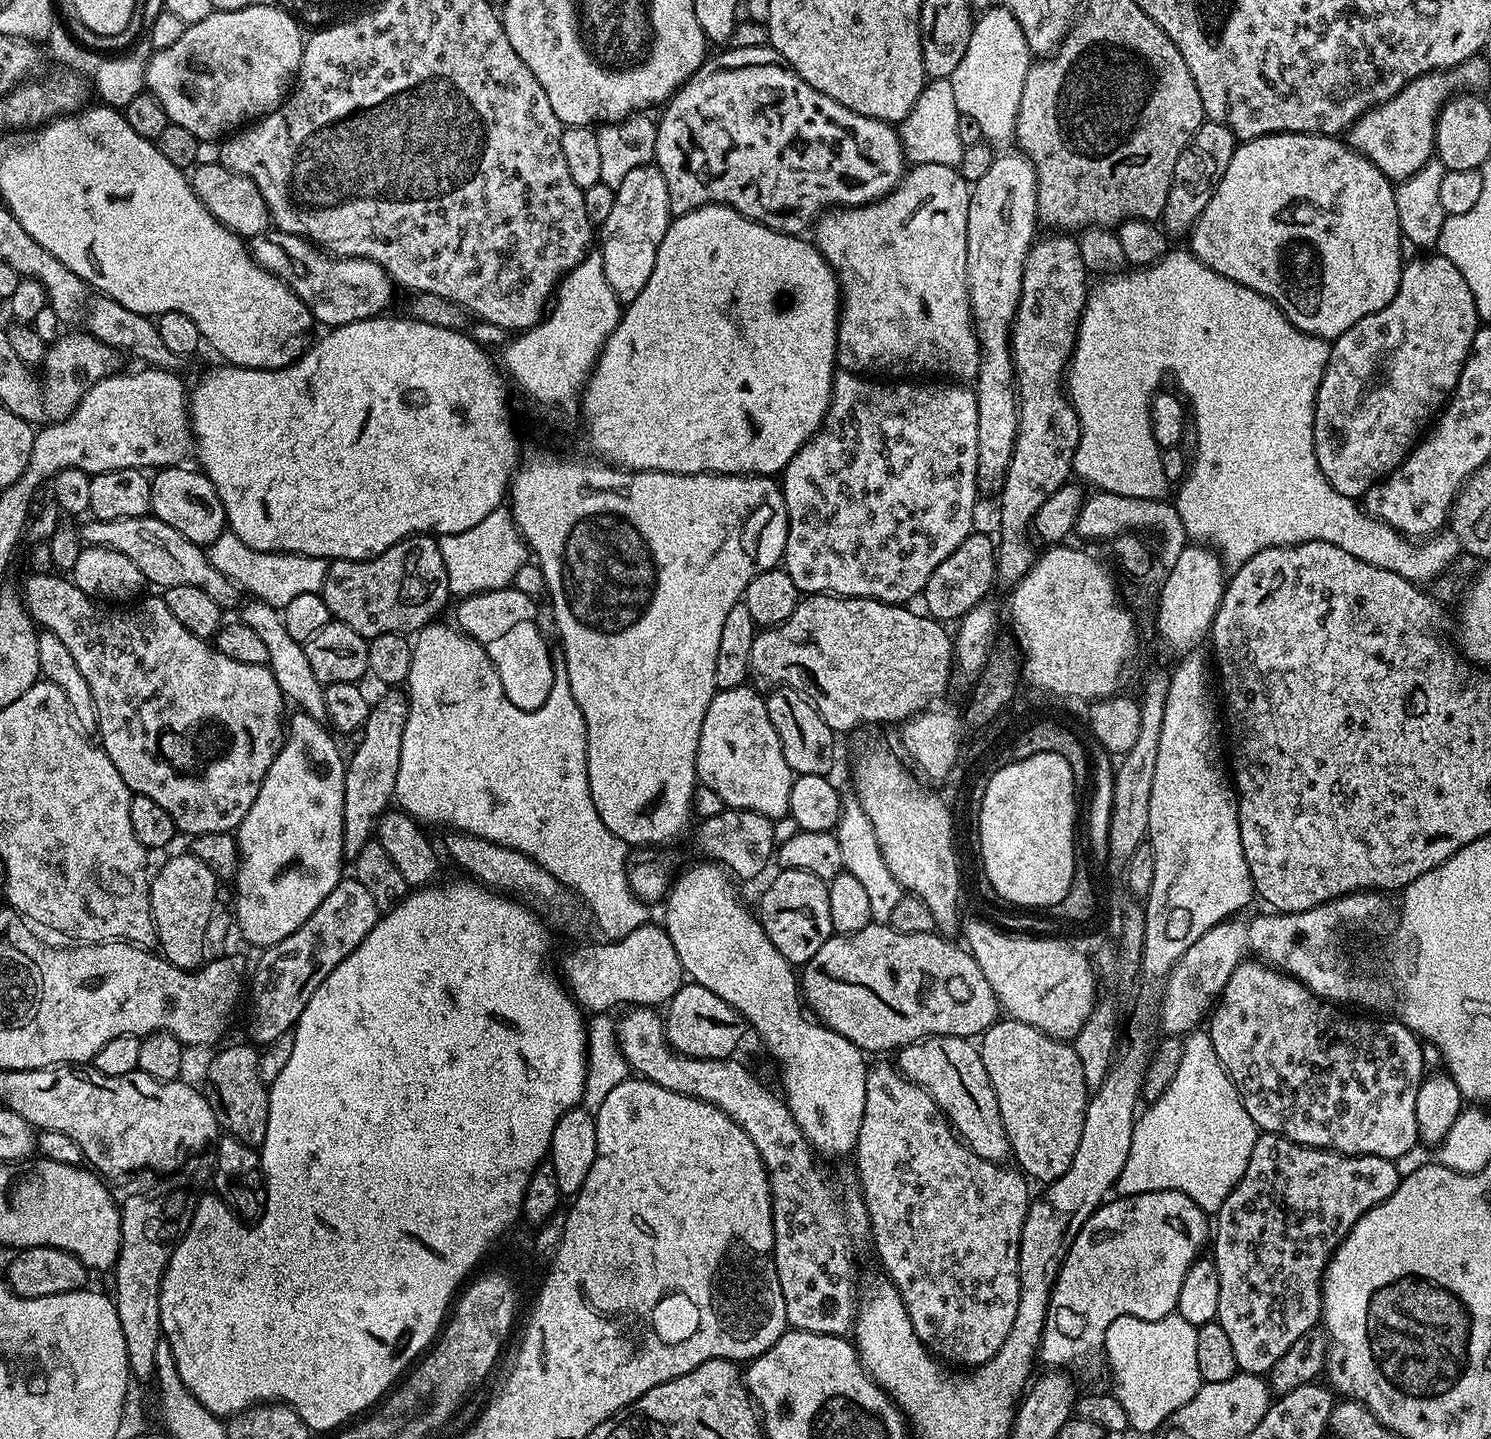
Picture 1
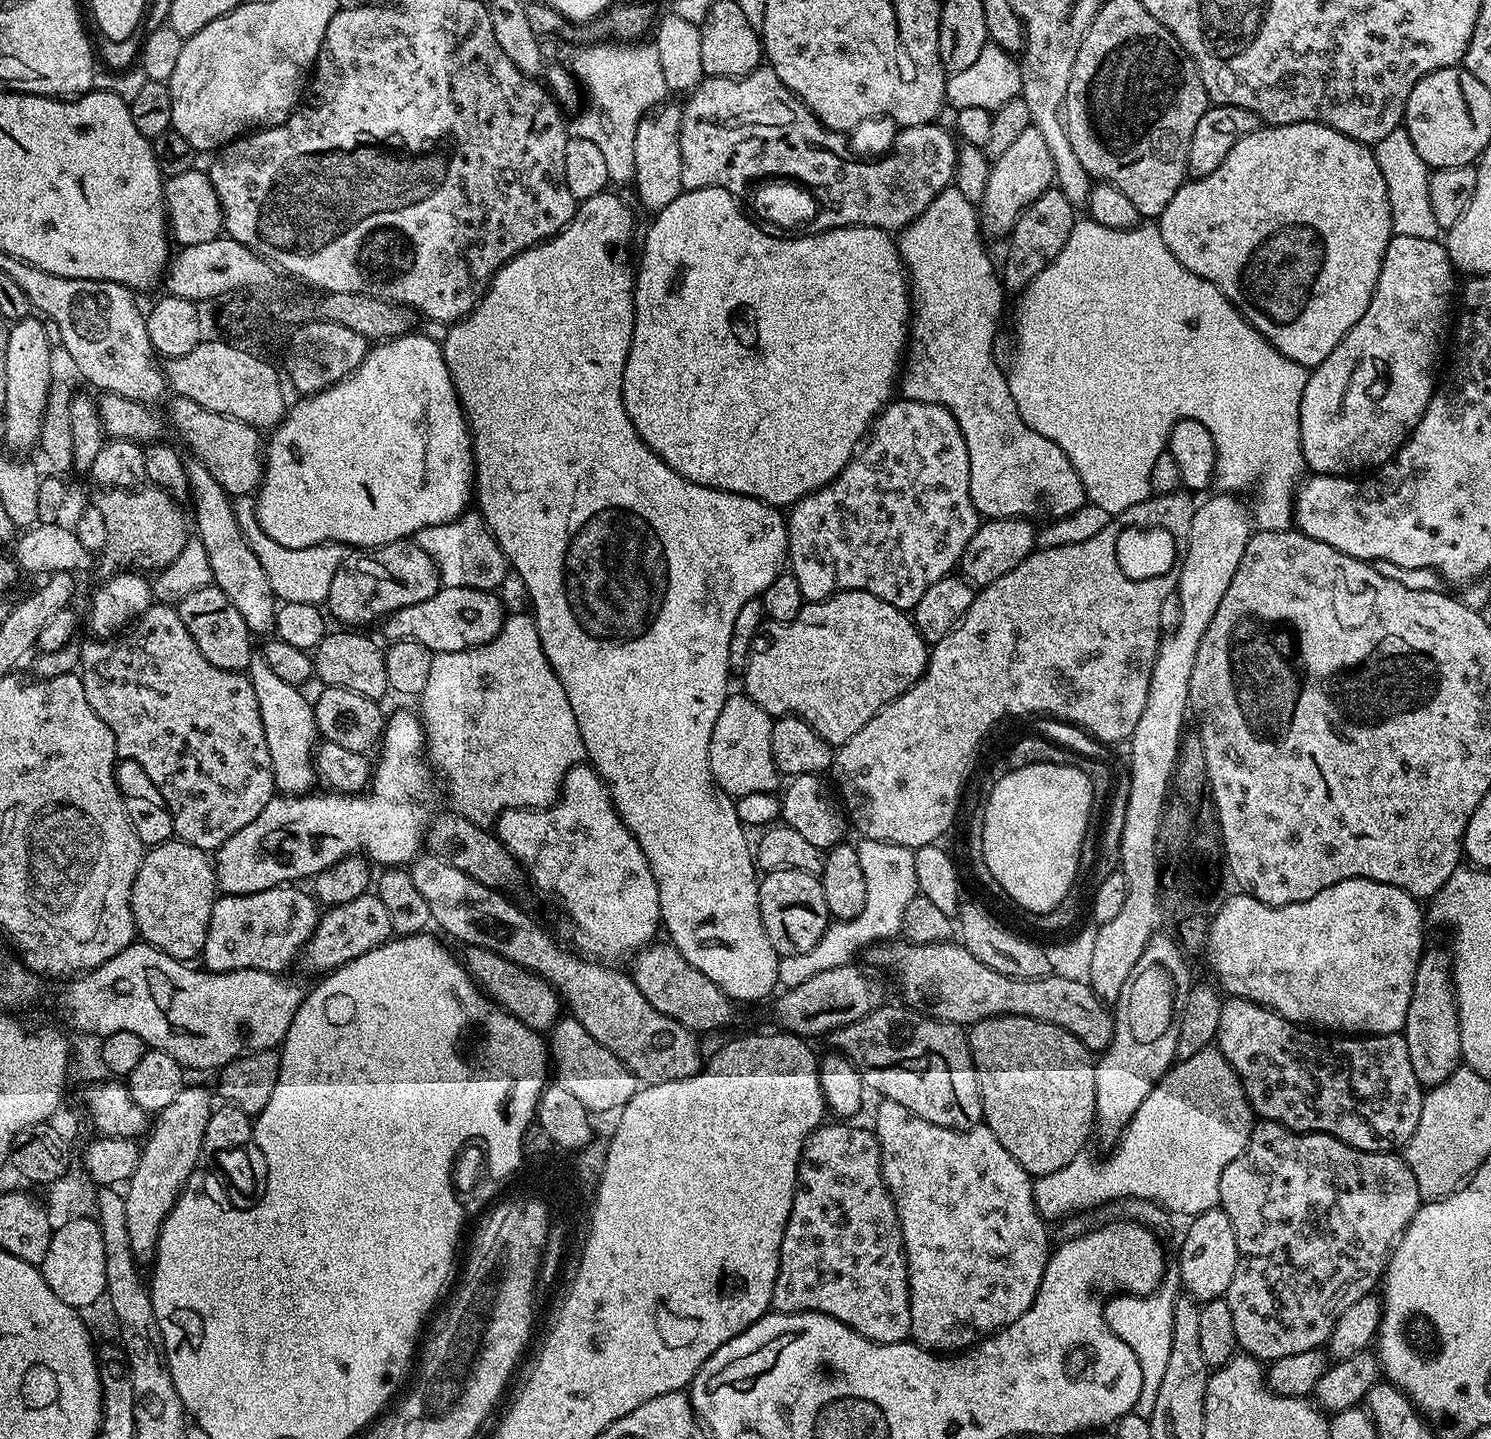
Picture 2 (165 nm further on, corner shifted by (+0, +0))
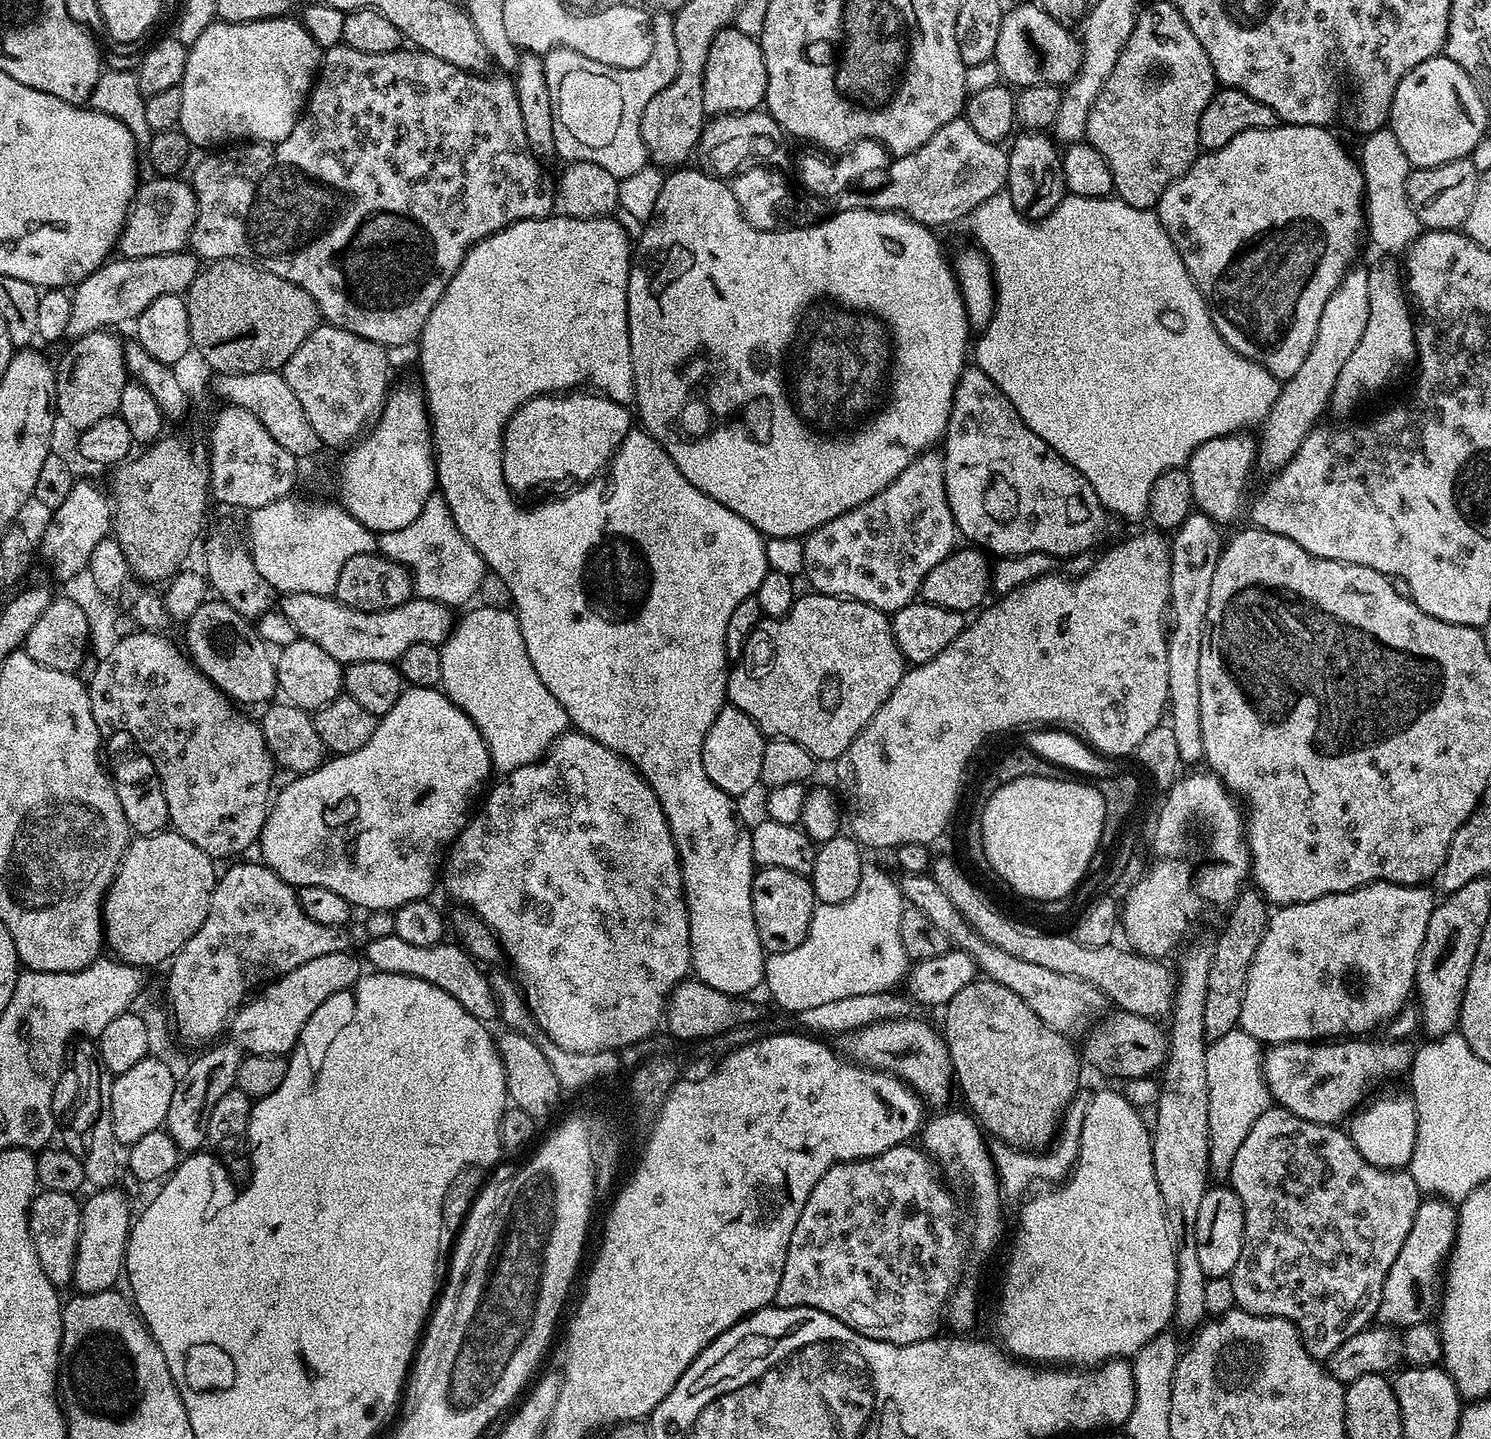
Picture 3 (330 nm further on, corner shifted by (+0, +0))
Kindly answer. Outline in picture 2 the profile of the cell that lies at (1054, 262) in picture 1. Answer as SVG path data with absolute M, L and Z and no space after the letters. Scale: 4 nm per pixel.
M1053 186L1046 189L1018 218L1018 222L1008 233L1008 253L1004 256L1002 264L1002 283L1009 293L1019 294L1024 291L1032 279L1042 274L1051 260L1066 246L1066 238L1070 238L1070 230L1078 219L1077 209L1062 194L1060 189Z

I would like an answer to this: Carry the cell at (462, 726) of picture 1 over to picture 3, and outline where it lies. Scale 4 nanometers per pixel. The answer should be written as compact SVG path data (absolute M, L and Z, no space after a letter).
M483 606L469 607L464 617L455 621L452 633L443 644L439 645L440 657L442 658L442 678L439 687L444 695L450 698L450 702L454 702L454 706L462 709L470 718L470 722L474 722L474 726L478 726L478 734L482 734L482 738L488 747L488 753L492 759L492 767L497 773L507 774L518 770L527 764L534 764L541 756L547 752L549 746L553 744L562 735L569 731L568 715L566 710L562 710L562 706L558 706L558 698L554 698L554 694L550 694L550 690L546 690L546 686L542 682L542 678L538 678L538 670L534 670L534 662L530 662L530 654L526 654L526 642L522 638L522 630L520 623L516 617L515 611L511 607L506 608L485 608Z

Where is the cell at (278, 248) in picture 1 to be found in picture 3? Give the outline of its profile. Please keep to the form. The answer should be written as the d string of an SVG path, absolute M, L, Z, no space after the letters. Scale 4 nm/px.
M191 251L174 254L158 254L150 258L109 259L94 274L86 277L81 284L75 285L72 292L72 309L68 336L77 338L91 332L111 329L111 324L134 322L154 302L166 294L179 296L187 293L198 271L198 260Z

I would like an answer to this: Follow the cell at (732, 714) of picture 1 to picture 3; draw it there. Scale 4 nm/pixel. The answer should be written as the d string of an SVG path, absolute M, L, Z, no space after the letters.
M725 706L714 718L710 730L706 730L706 742L702 742L702 766L714 782L726 795L739 798L752 787L760 784L762 774L762 750L766 737L754 721L745 712L731 706Z

